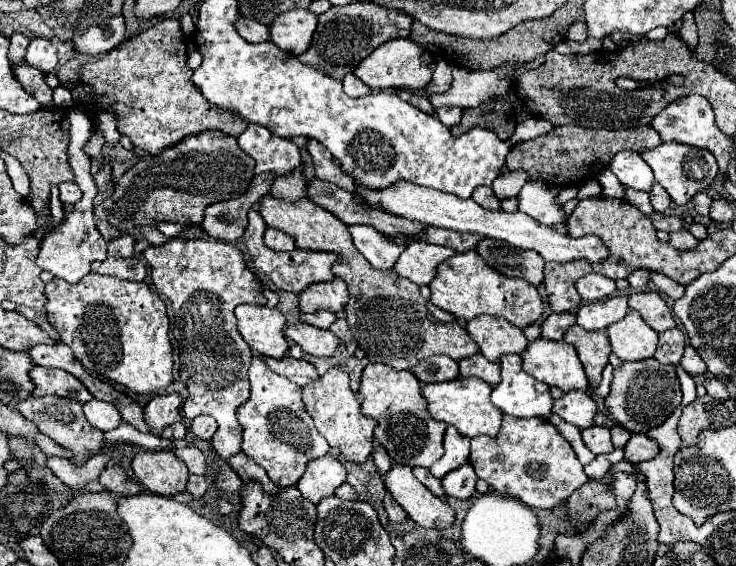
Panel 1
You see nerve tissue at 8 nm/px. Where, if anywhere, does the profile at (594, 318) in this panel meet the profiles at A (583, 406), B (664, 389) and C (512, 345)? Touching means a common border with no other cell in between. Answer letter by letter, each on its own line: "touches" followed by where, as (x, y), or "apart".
A: apart
B: apart
C: apart

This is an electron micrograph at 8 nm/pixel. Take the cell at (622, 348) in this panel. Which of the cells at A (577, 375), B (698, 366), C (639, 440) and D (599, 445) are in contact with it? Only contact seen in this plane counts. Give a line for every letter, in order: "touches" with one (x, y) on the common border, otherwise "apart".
A: apart
B: apart
C: apart
D: apart

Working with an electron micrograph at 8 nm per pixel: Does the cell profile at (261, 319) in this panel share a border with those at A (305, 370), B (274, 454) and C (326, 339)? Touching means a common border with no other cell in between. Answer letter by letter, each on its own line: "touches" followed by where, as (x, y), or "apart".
A: touches (276, 357)
B: touches (259, 353)
C: touches (286, 335)

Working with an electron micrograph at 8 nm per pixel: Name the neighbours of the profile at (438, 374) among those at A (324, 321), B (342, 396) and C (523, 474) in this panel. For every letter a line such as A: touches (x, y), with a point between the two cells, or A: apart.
A: apart
B: apart
C: apart

